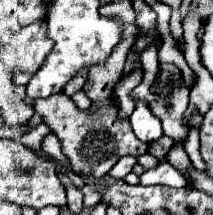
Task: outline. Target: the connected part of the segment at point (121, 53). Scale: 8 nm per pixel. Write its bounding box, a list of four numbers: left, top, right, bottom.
[33,23,147,183]

